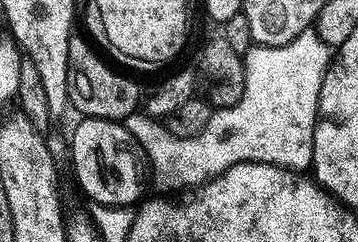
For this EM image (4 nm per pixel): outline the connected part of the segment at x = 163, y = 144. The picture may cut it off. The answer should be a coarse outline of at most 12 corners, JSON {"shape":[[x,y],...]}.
{"shape":[[330,46],[243,54],[243,99],[199,135],[123,124],[158,190],[248,161],[305,171]]}

